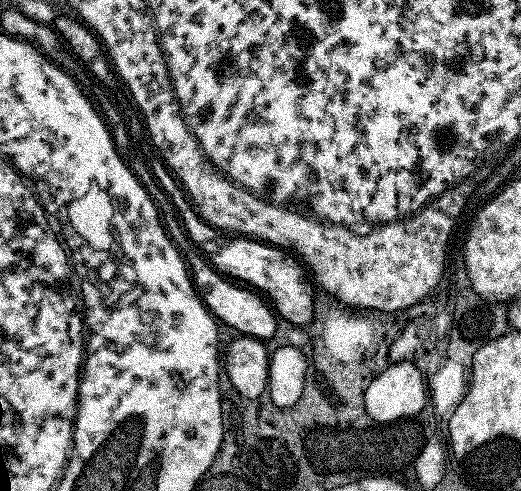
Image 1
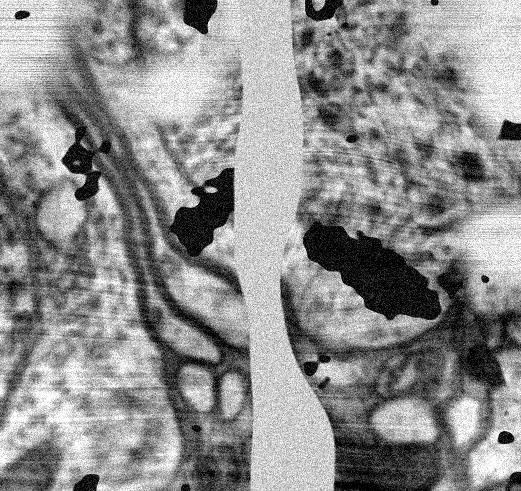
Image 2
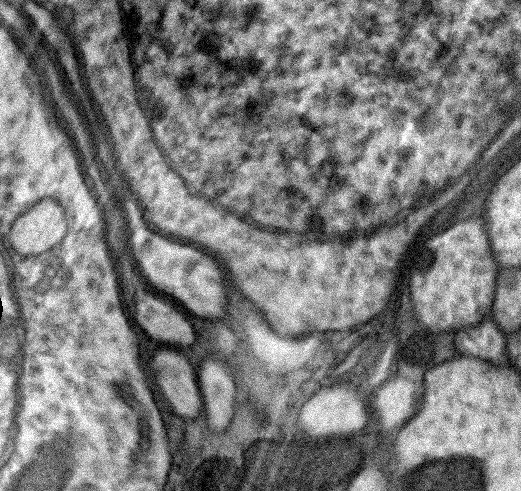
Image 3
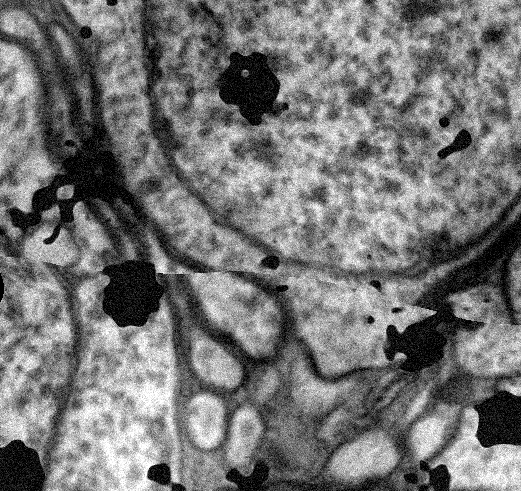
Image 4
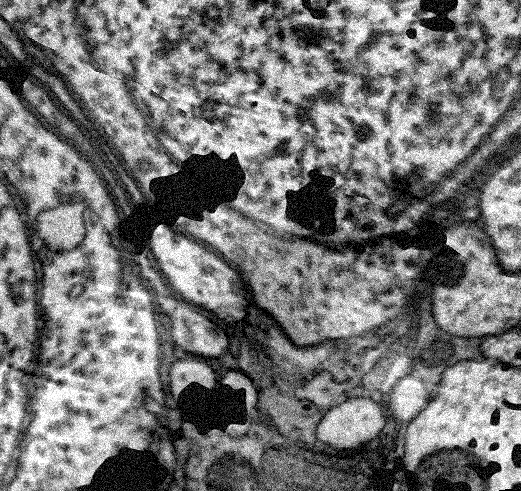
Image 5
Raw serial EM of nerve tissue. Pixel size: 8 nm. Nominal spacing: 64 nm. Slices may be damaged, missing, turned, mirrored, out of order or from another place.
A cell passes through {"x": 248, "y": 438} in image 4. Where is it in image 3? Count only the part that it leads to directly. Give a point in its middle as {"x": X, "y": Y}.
{"x": 218, "y": 385}

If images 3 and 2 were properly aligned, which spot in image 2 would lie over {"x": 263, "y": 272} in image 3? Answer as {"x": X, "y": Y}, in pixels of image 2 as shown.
{"x": 313, "y": 308}

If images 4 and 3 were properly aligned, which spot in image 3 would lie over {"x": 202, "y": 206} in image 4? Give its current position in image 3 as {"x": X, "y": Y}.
{"x": 179, "y": 179}

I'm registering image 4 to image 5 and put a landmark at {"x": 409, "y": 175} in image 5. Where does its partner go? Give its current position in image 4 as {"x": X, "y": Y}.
{"x": 437, "y": 235}

